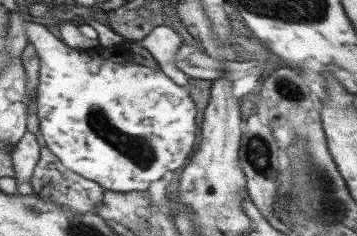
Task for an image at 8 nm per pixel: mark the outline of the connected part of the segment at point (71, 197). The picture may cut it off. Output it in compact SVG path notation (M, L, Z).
M47 145L44 146L42 152L42 160L38 163L34 178L31 180L34 192L42 197L50 197L52 201L64 205L70 211L76 213L89 213L94 211L98 203L105 199L106 189L99 182L90 180L82 174L78 174L63 160L52 152Z

